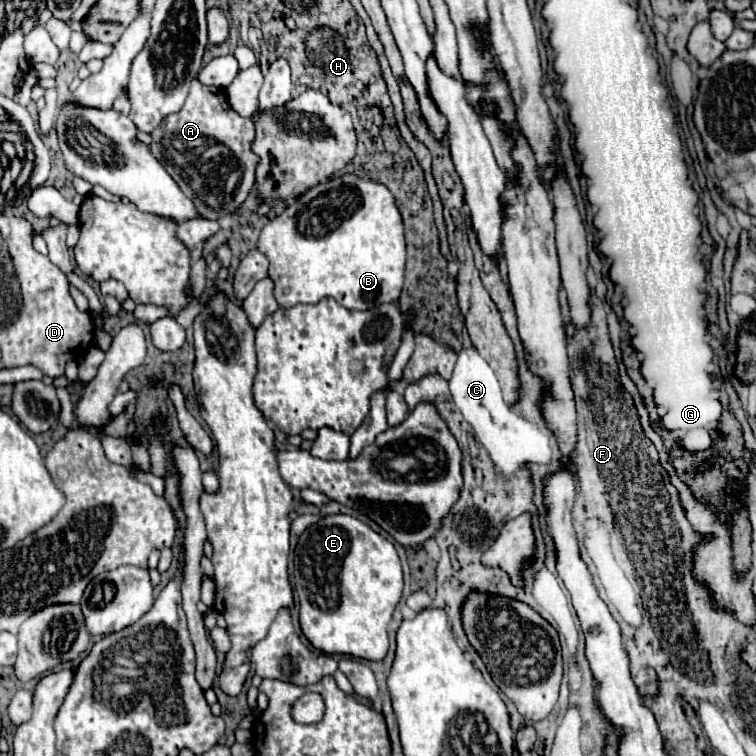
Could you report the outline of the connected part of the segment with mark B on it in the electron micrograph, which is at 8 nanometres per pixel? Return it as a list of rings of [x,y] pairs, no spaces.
[[[356,174],[338,176],[302,194],[262,228],[258,250],[270,260],[268,274],[276,284],[274,294],[282,308],[318,304],[322,298],[332,296],[348,310],[372,310],[384,302],[396,302],[404,286],[406,242],[400,210],[396,208],[392,192],[384,184]]]

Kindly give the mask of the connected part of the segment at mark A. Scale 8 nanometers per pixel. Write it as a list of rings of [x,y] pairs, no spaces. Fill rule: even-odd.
[[[198,78],[192,80],[188,98],[180,112],[166,116],[160,126],[152,130],[150,150],[164,170],[176,180],[182,192],[192,198],[200,216],[218,220],[234,212],[254,186],[254,170],[258,156],[250,150],[254,140],[254,122],[232,112],[224,88],[206,86]],[[218,148],[218,156],[206,156],[206,152]],[[232,176],[232,188],[226,188]]]

